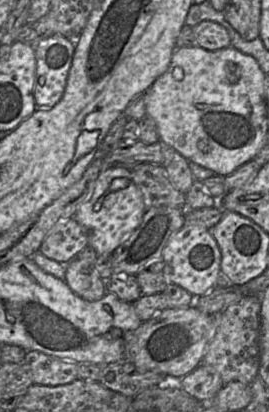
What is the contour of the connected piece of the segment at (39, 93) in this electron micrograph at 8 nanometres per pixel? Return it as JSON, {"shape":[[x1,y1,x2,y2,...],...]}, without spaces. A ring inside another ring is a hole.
{"shape":[[54,34,35,45,34,99,38,108,50,108,63,96,75,53,76,38]]}

